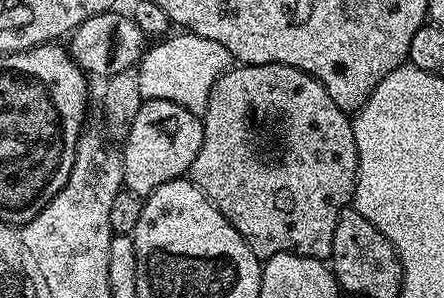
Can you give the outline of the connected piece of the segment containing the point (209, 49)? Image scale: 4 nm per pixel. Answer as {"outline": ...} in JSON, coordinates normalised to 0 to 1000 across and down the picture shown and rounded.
{"outline":[[[423,104],[403,114],[342,148],[349,154],[324,174],[304,232],[313,312],[324,336],[372,332],[448,386],[466,362],[480,279],[518,228],[525,195],[502,151],[480,131]]]}

